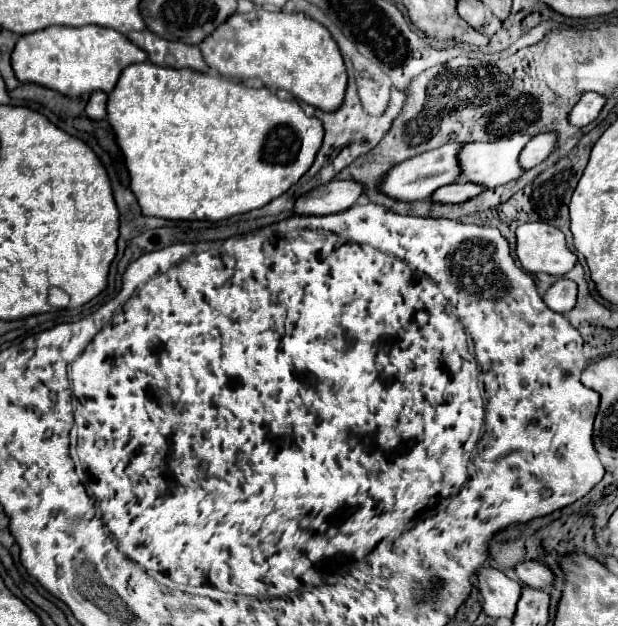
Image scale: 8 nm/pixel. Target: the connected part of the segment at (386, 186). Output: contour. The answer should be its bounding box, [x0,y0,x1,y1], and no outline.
[379,142,461,202]

